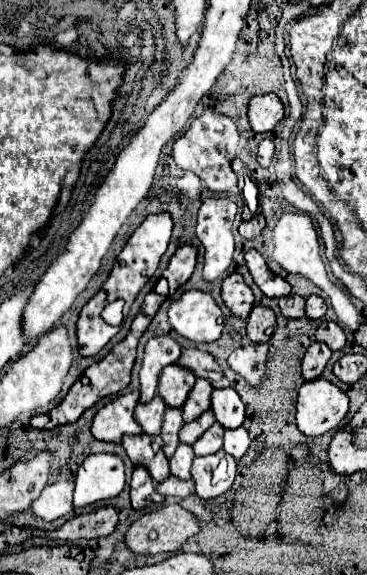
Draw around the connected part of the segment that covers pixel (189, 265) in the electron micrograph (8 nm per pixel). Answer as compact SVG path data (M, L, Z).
M195 246L177 248L177 252L169 260L169 266L163 272L163 276L169 280L169 294L167 296L171 296L181 284L185 284L191 278L193 270L195 270L195 262L197 262L197 248Z

